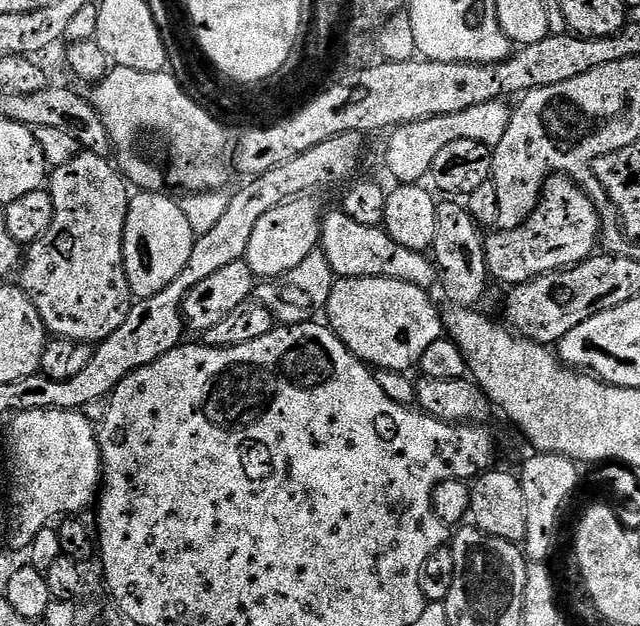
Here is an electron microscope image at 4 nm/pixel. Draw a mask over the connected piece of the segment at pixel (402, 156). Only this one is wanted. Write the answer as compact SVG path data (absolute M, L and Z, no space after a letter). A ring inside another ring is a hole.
M479 103L478 106L467 107L466 110L455 111L453 114L439 114L437 117L423 118L421 121L396 126L388 134L389 142L385 145L385 165L394 177L394 182L403 185L424 182L430 176L436 155L449 143L474 140L475 143L489 145L489 110L489 103Z

